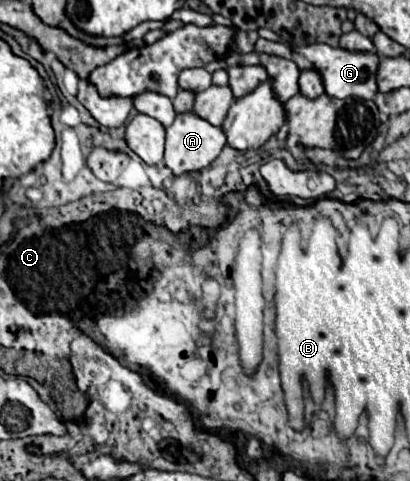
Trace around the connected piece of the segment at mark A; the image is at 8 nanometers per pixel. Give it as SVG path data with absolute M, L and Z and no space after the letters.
M195 111L179 113L173 121L173 125L167 127L165 165L175 175L183 175L187 171L199 171L199 169L211 165L219 157L225 143L227 143L227 135L223 133L223 127L215 127L209 121L203 121L203 117L199 117Z

